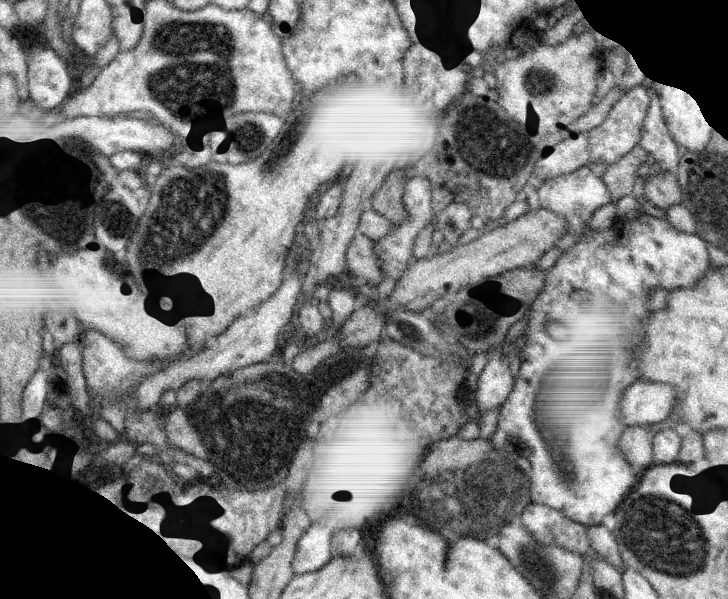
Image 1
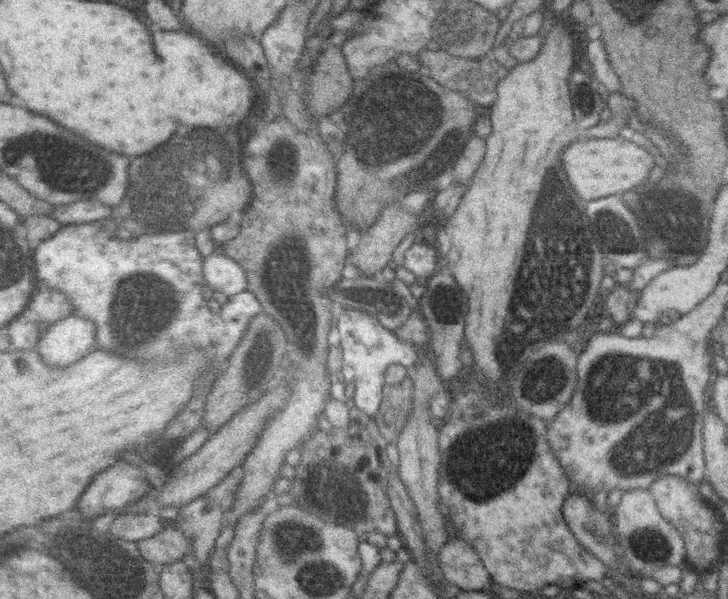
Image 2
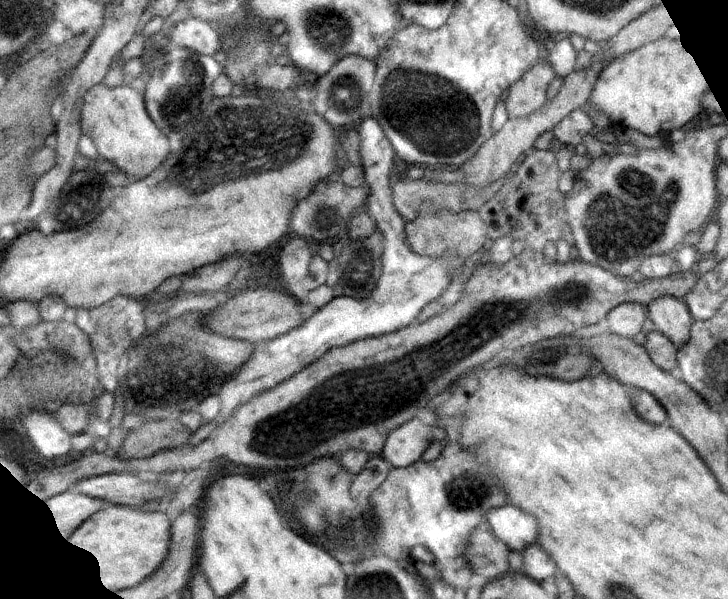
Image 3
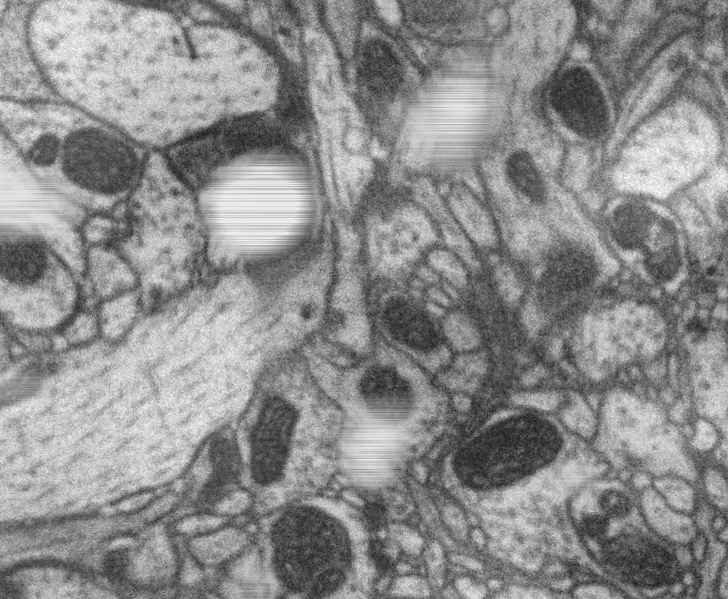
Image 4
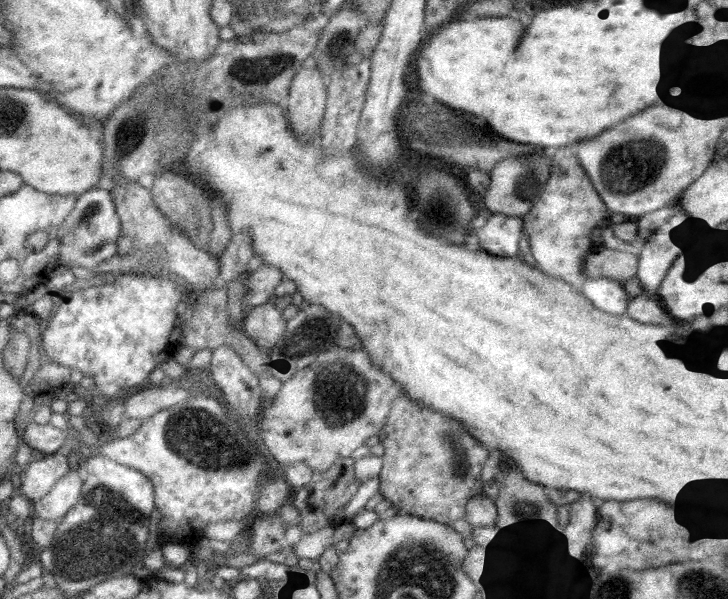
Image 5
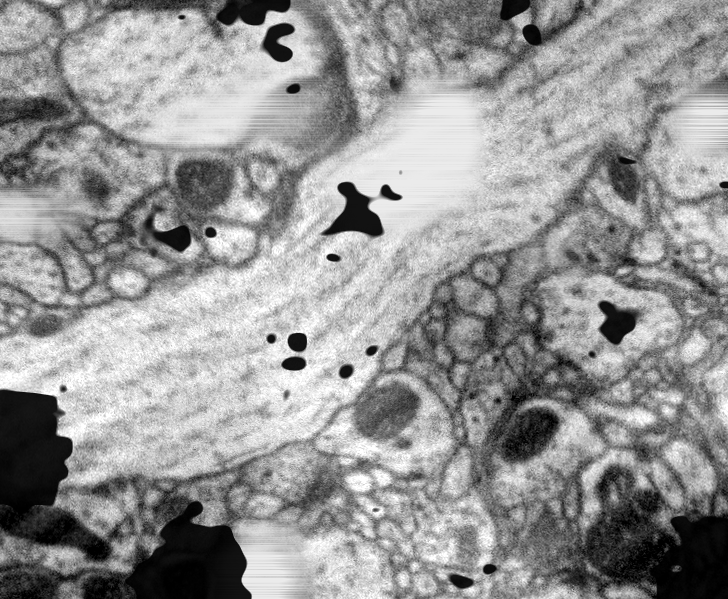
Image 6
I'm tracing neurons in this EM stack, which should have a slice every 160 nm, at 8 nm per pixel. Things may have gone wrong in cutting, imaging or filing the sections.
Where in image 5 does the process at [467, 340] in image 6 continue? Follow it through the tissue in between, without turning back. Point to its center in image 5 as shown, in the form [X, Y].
[266, 325]

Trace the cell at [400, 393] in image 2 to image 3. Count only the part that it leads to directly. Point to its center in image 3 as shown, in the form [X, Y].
[409, 196]

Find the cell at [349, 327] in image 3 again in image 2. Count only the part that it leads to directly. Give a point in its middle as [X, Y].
[367, 346]

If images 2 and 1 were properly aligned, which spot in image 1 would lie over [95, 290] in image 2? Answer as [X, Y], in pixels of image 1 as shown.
[581, 443]

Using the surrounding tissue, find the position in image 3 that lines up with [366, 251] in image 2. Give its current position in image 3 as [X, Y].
[317, 328]

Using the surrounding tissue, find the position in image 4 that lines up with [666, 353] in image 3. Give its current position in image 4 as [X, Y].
[166, 530]

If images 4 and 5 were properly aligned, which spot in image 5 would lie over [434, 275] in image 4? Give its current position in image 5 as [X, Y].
[293, 278]

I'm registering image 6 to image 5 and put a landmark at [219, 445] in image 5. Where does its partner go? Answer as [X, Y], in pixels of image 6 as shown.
[500, 445]

